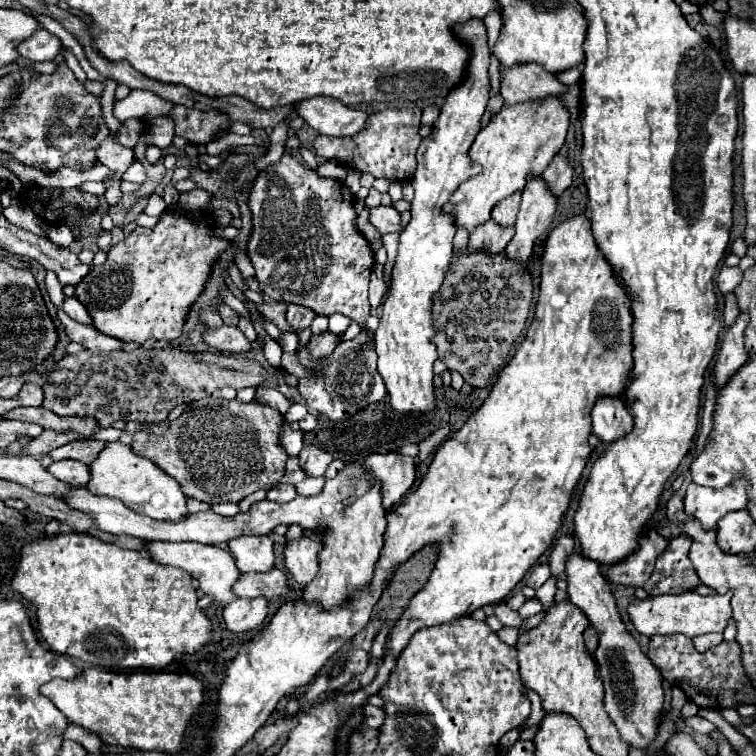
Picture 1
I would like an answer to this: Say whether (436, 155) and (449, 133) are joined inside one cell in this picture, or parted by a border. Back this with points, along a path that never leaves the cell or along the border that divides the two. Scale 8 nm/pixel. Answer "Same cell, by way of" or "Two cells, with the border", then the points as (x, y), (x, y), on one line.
Same cell, by way of (441, 146)

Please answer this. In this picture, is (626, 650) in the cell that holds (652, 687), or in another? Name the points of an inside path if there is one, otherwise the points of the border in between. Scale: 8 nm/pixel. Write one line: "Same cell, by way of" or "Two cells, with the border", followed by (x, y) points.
Same cell, by way of (645, 665)

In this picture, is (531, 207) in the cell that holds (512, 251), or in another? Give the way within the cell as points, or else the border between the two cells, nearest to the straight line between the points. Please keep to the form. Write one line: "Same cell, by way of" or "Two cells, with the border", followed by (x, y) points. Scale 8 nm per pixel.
Same cell, by way of (523, 228)

